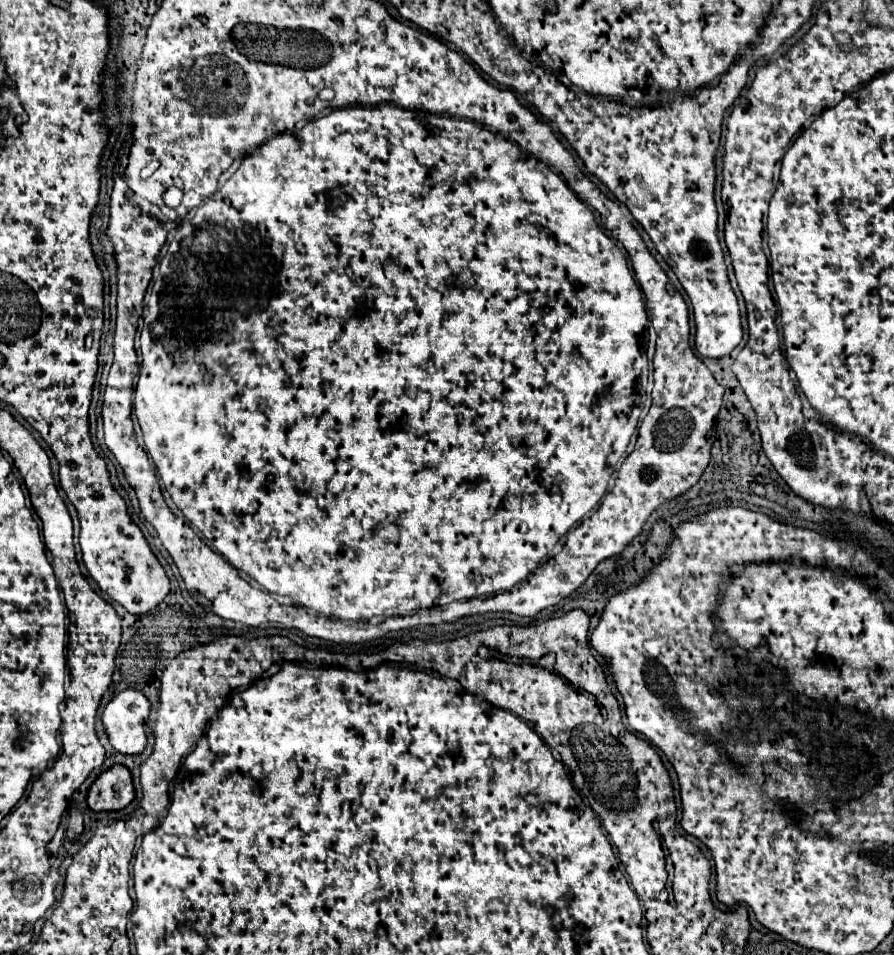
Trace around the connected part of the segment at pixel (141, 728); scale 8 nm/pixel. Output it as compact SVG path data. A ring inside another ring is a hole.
M135 688L119 692L103 710L103 726L111 746L121 754L141 754L147 744L145 722L151 714L151 702Z

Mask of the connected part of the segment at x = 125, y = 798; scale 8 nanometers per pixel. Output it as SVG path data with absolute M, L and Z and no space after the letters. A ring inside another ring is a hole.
M111 766L89 788L87 804L91 810L121 810L135 798L131 772L125 766Z

